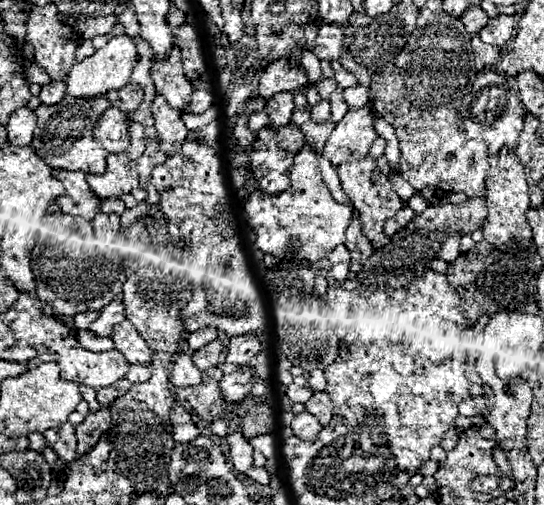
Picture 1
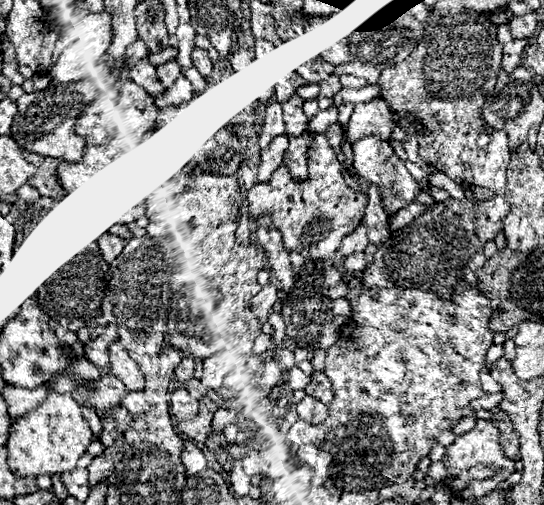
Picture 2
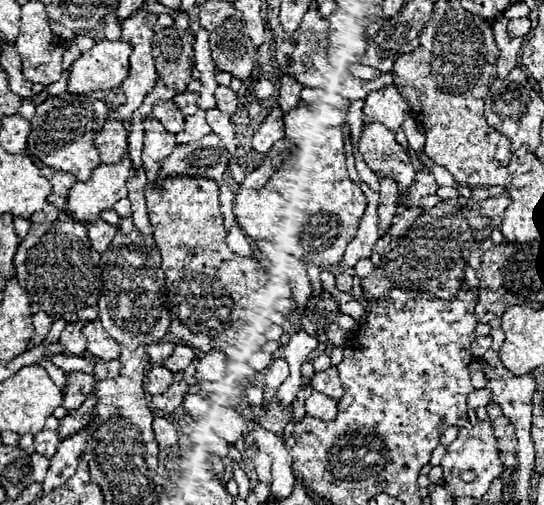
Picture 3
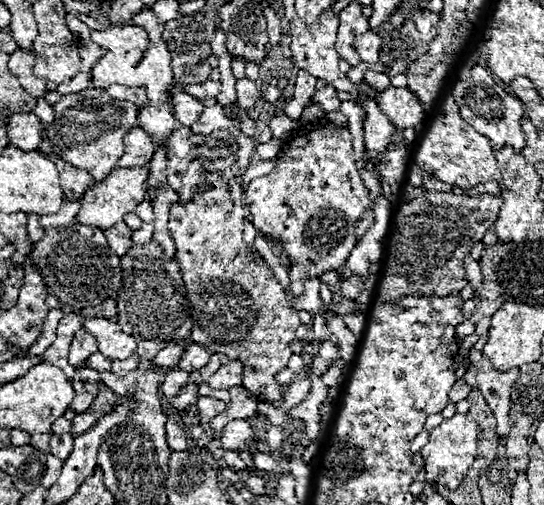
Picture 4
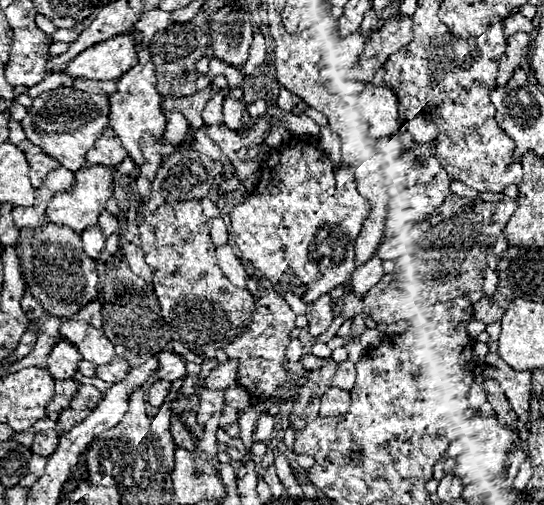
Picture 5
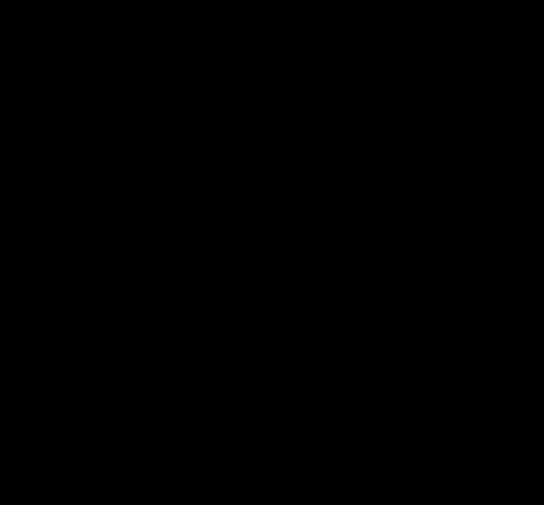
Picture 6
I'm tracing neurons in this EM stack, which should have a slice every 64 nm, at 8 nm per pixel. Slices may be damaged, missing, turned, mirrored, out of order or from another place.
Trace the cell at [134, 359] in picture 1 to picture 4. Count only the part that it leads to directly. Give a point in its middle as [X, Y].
[114, 344]

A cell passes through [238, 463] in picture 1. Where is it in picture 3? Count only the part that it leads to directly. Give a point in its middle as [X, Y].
[220, 447]

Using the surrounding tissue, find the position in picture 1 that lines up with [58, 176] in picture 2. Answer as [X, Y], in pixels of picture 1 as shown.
[83, 186]

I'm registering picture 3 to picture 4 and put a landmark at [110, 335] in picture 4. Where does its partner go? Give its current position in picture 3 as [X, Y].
[94, 334]

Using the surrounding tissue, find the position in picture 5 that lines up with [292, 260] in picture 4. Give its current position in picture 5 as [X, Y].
[301, 275]

